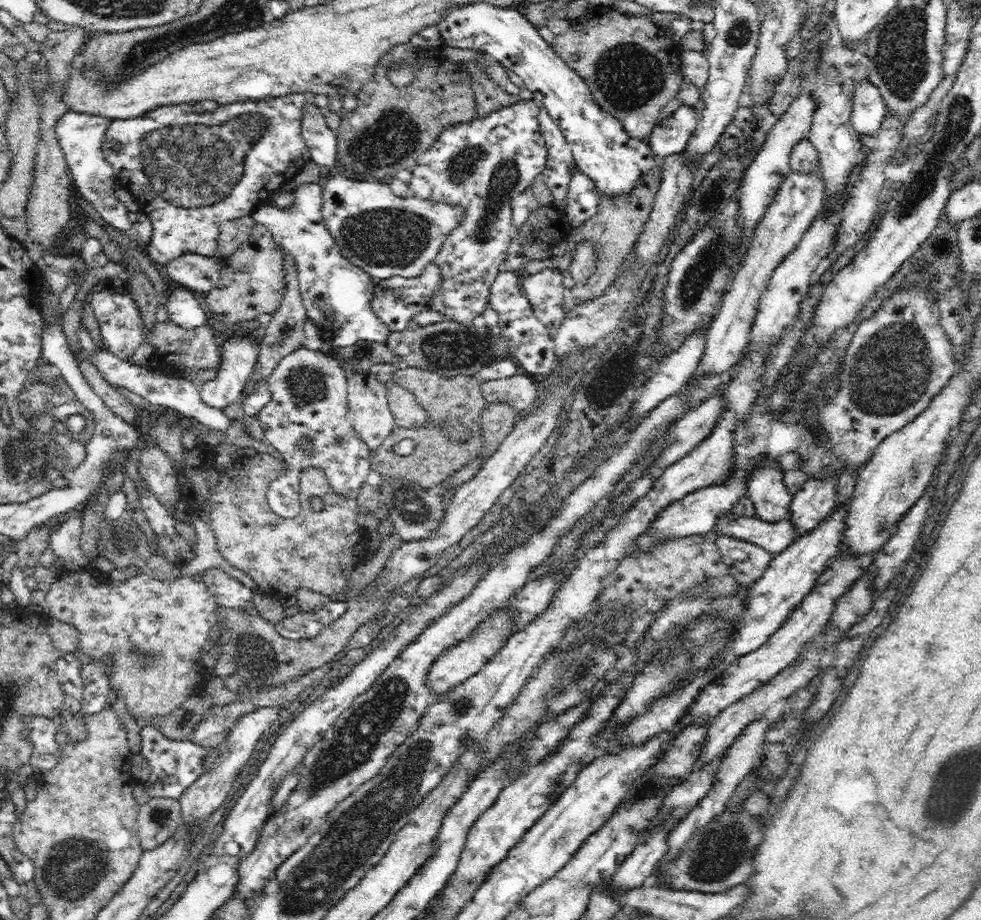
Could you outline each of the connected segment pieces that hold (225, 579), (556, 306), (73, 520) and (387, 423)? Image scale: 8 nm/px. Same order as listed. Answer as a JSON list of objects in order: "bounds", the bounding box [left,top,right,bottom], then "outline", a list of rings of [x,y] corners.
[{"bounds":[199,568,254,609],"outline":[[[208,568],[199,574],[199,580],[208,587],[220,608],[243,609],[252,605],[254,590],[223,570]]]},{"bounds":[522,269,565,338],"outline":[[[546,269],[532,275],[522,274],[522,291],[530,301],[532,312],[552,338],[565,316],[565,289],[562,273],[558,269]]]},{"bounds":[49,508,92,571],"outline":[[[81,508],[75,509],[65,516],[56,532],[51,534],[49,542],[52,554],[64,560],[63,569],[79,571],[84,568],[92,568],[92,562],[86,560],[80,549],[82,534]]]},{"bounds":[347,372,396,450],"outline":[[[370,372],[350,373],[347,385],[348,414],[352,419],[353,429],[370,450],[376,450],[396,426],[386,398],[386,387]]]}]

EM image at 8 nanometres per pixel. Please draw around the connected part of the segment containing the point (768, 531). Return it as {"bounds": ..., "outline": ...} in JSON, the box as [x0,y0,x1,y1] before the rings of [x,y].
{"bounds":[712,511,798,555],"outline":[[[730,511],[722,513],[716,521],[712,541],[715,542],[718,535],[746,540],[774,555],[780,554],[798,538],[796,528],[788,517],[771,523],[757,517],[738,516]]]}

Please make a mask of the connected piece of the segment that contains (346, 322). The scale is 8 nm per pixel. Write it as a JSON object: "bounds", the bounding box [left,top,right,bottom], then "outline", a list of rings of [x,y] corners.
{"bounds":[251,183,390,348],"outline":[[[303,183],[294,188],[294,202],[288,208],[273,203],[258,206],[251,214],[256,223],[264,225],[286,254],[294,257],[298,281],[307,316],[313,320],[324,340],[336,348],[352,346],[359,340],[386,345],[390,329],[372,310],[375,280],[353,265],[341,253],[321,217],[322,184]]]}

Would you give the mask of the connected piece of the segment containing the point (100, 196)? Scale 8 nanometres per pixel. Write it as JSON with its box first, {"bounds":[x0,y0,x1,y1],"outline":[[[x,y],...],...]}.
{"bounds":[56,110,132,231],"outline":[[[68,110],[56,122],[56,137],[63,150],[76,194],[84,200],[88,200],[92,204],[92,208],[114,229],[130,231],[132,223],[128,219],[128,209],[114,196],[112,185],[116,182],[115,172],[105,159],[102,150],[102,143],[110,122],[110,118],[99,114]]]}

